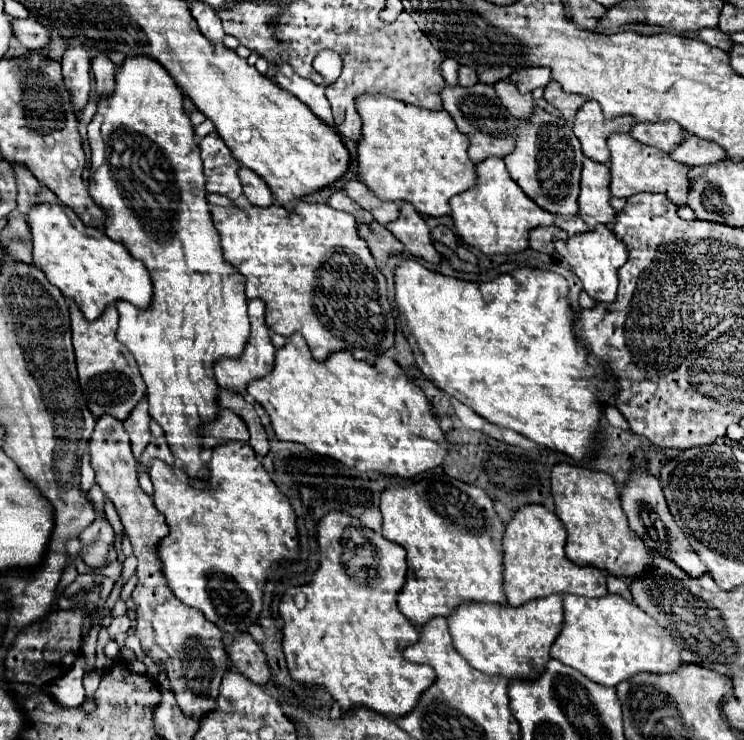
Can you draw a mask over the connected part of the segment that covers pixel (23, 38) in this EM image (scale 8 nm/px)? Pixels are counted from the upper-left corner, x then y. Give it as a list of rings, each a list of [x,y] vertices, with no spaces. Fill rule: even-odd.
[[[12,19],[12,29],[14,37],[28,49],[44,49],[50,37],[50,31],[44,25],[30,19]]]

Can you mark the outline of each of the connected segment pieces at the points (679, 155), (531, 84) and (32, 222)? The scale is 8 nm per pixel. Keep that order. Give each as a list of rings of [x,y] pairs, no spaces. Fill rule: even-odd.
[[[688,135],[674,151],[668,153],[672,159],[676,159],[678,163],[684,163],[688,167],[692,165],[708,165],[708,163],[716,163],[726,159],[726,153],[720,145],[700,139],[696,135]]]
[[[522,67],[510,75],[510,79],[518,85],[522,93],[534,91],[538,87],[546,87],[550,81],[550,69],[548,67]]]
[[[42,187],[36,193],[36,203],[30,207],[26,221],[32,235],[32,259],[44,271],[48,281],[56,285],[66,297],[72,297],[84,317],[94,321],[106,305],[124,299],[136,307],[148,307],[152,297],[152,283],[144,263],[134,259],[124,243],[108,239],[100,229],[82,225],[78,227],[68,209],[58,203],[52,189]]]

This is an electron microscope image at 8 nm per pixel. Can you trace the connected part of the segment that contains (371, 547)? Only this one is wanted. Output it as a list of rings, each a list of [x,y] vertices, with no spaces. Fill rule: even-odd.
[[[328,511],[328,515],[324,515],[316,525],[316,531],[322,559],[312,575],[312,583],[288,587],[278,605],[280,617],[284,619],[282,649],[292,679],[304,685],[324,685],[344,711],[364,705],[388,715],[410,713],[420,693],[432,685],[436,673],[432,667],[408,663],[402,657],[402,649],[418,639],[416,627],[398,611],[396,605],[396,593],[402,589],[406,575],[404,549],[368,527],[362,529],[362,523],[352,515],[344,515],[344,511]],[[300,595],[306,599],[302,607],[296,603]]]

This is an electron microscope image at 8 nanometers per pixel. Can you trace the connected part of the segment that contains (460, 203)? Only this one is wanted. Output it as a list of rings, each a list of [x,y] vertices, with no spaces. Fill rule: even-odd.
[[[496,157],[476,163],[476,185],[450,199],[450,217],[462,241],[478,247],[486,255],[522,251],[528,247],[528,231],[532,227],[554,223],[552,215],[540,211],[540,207],[536,207],[520,187],[516,187],[504,161]]]

